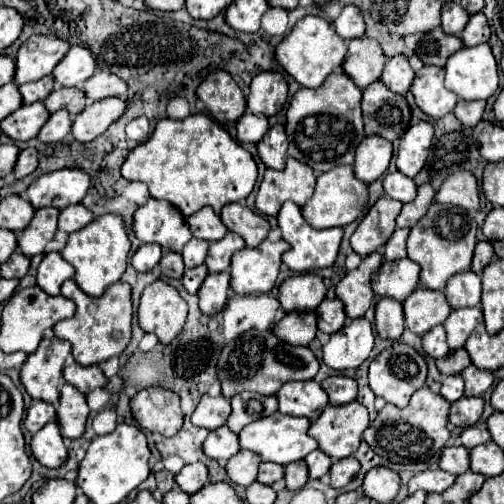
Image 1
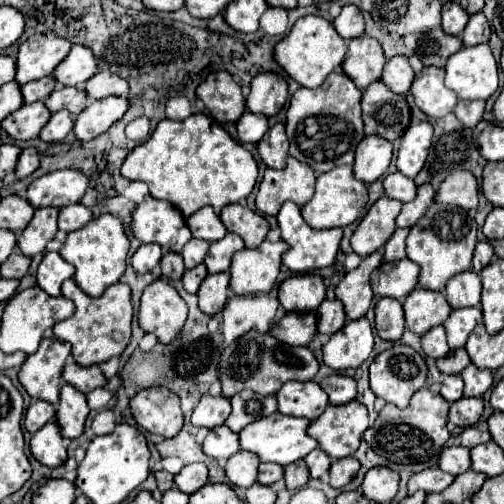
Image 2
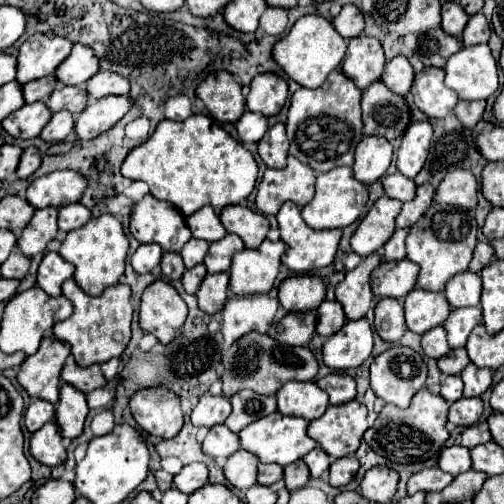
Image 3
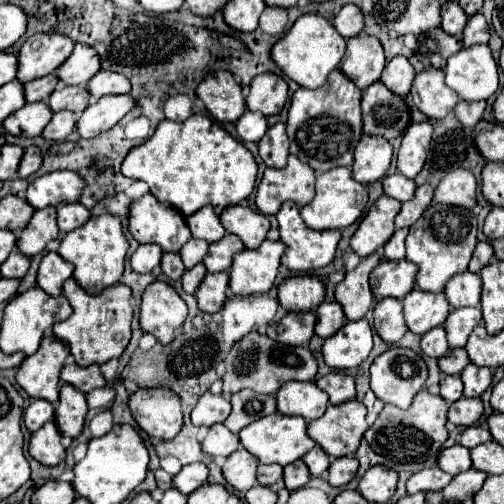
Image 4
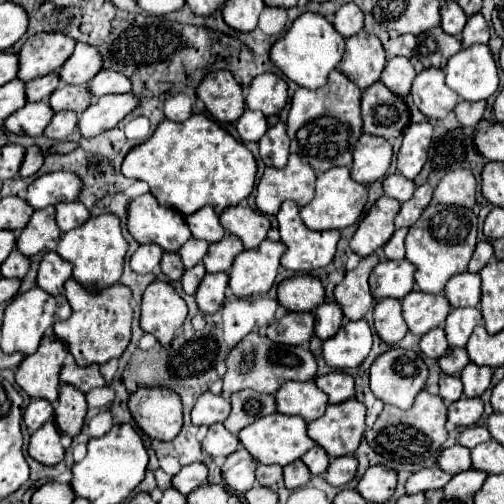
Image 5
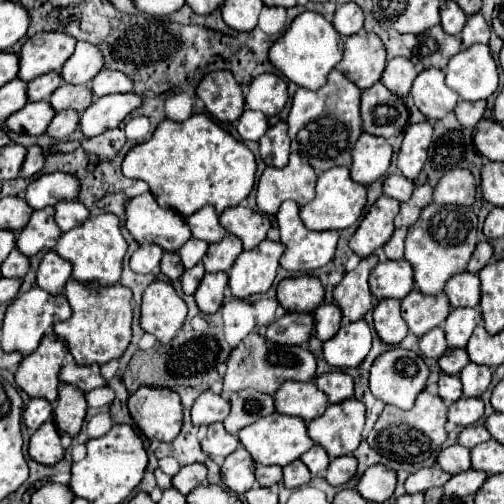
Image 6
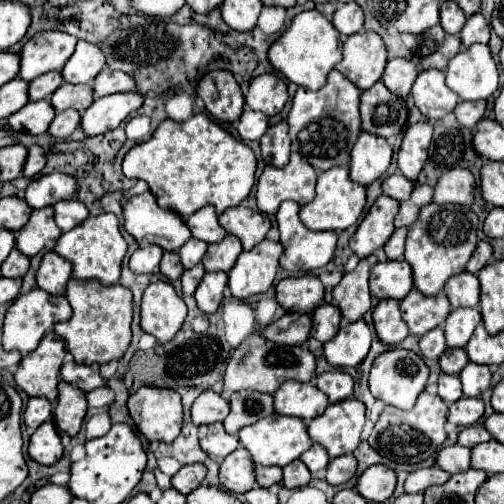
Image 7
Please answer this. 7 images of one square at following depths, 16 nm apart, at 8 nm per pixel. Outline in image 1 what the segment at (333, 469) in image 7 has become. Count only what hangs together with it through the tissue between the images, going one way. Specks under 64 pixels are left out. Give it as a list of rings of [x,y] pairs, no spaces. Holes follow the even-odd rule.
[[[354,456],[334,462],[330,468],[330,486],[344,488],[358,474],[358,470],[360,470],[360,462]]]

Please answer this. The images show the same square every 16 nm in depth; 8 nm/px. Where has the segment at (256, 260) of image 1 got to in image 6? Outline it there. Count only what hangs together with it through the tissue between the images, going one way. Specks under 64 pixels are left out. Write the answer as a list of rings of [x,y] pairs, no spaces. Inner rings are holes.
[[[264,240],[252,250],[244,250],[230,268],[228,286],[232,294],[236,298],[248,298],[254,294],[268,292],[276,278],[278,260],[282,252],[284,244],[272,240]]]

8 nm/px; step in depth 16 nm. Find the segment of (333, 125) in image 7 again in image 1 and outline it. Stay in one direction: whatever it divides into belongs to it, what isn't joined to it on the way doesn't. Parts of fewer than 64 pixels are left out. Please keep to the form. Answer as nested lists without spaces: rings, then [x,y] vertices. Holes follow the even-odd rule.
[[[332,72],[326,82],[316,90],[300,88],[292,96],[286,112],[286,136],[290,144],[288,154],[308,164],[314,174],[328,172],[334,166],[354,164],[354,152],[358,144],[366,138],[360,98],[362,90],[344,72]]]

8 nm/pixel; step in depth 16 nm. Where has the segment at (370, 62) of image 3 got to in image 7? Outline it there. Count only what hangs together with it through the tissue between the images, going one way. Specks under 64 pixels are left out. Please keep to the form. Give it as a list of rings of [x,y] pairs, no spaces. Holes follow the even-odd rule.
[[[358,32],[344,38],[344,58],[336,66],[360,90],[376,84],[386,68],[386,46],[376,32]]]

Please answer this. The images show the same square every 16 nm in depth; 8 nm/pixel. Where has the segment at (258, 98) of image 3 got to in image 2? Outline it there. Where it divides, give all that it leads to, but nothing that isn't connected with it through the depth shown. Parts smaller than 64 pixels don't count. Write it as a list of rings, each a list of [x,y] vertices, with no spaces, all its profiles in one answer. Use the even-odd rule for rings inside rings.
[[[260,72],[250,84],[250,94],[246,98],[248,110],[264,116],[278,114],[288,100],[288,84],[276,72]]]

